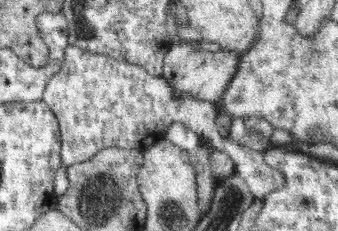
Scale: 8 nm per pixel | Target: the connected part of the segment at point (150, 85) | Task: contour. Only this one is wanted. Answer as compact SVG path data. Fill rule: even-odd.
M67 44L63 66L49 78L43 100L59 121L63 166L84 163L107 146L144 150L163 139L171 123L181 122L204 136L212 149L224 150L228 154L253 198L262 201L267 194L283 186L283 174L267 164L263 159L264 152L231 141L229 135L215 124L217 102L197 100L190 94L174 94L164 78L151 76L139 65L111 62L107 55Z

